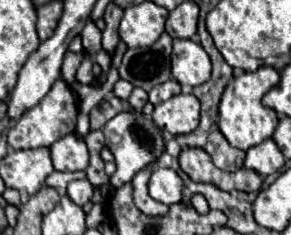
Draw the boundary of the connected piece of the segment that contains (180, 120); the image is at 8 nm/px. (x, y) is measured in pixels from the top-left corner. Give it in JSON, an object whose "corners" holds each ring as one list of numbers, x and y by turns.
{"corners":[[177,94,153,110,153,122,171,134,189,134,199,126,199,100,193,94]]}

